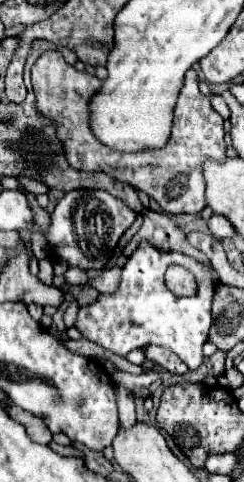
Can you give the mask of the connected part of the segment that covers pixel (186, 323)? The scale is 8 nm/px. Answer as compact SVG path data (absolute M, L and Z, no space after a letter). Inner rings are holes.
M141 239L139 247L127 259L121 281L115 293L99 293L93 305L79 307L75 327L81 335L103 349L125 357L133 349L143 349L147 345L159 345L171 349L189 369L197 369L203 361L203 345L209 339L211 329L211 301L215 295L217 279L213 265L203 265L193 257L177 251L161 251L151 245L149 239ZM171 265L183 265L189 269L199 283L195 297L175 297L163 283L165 269Z

